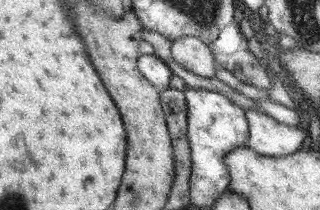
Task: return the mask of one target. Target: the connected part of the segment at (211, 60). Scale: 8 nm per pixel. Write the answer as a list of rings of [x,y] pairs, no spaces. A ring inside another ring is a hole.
[[[188,36],[171,40],[171,42],[171,56],[176,63],[200,77],[214,77],[220,66],[206,42],[197,37]]]

